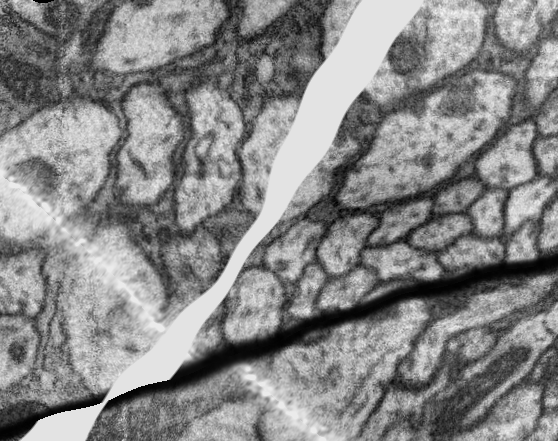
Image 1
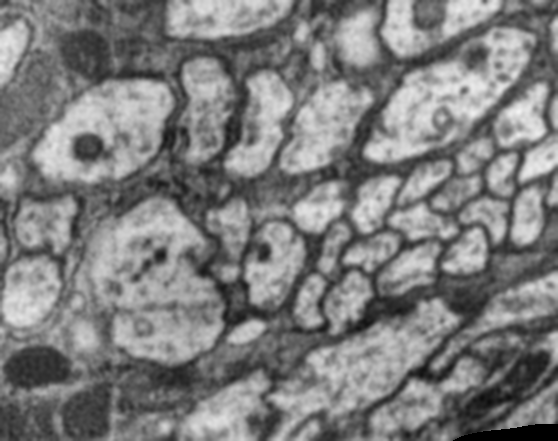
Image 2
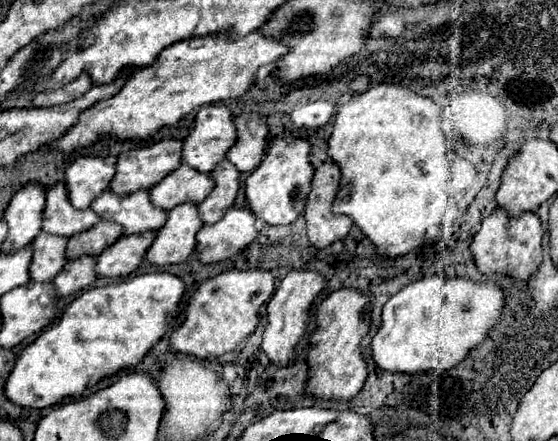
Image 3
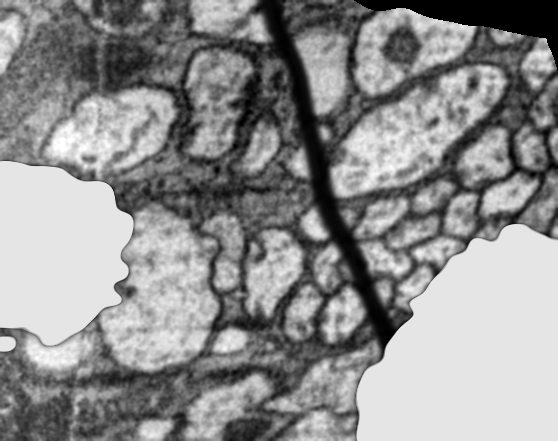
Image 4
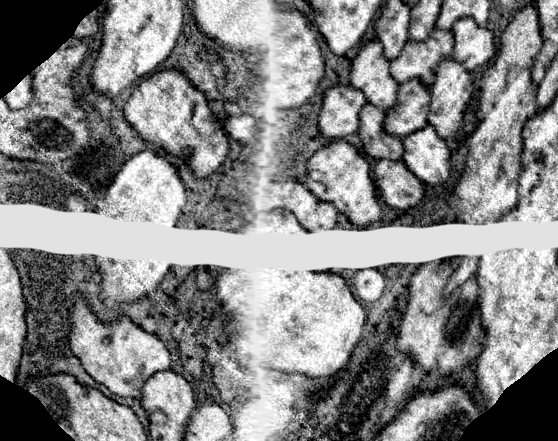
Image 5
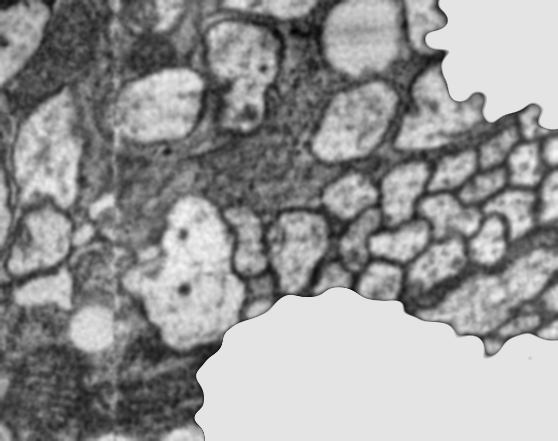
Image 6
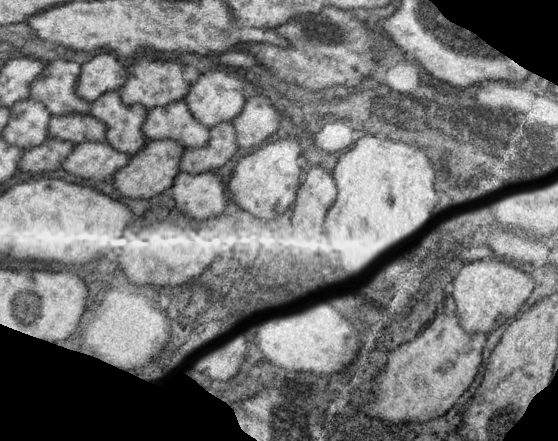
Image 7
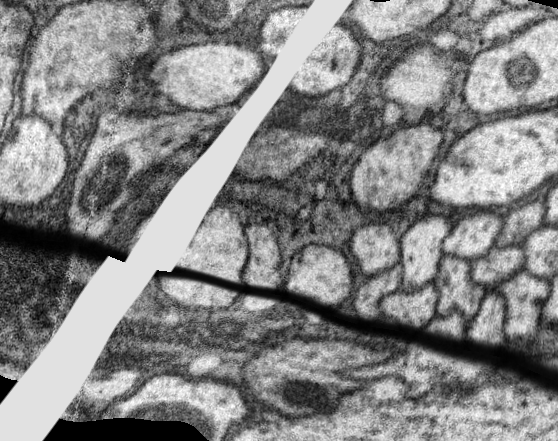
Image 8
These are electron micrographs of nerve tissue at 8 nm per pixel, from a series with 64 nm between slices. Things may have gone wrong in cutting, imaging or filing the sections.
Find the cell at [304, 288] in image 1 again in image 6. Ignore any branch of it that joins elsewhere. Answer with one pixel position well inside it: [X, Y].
[352, 245]

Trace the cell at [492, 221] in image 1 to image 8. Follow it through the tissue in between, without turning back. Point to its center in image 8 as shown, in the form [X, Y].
[543, 255]

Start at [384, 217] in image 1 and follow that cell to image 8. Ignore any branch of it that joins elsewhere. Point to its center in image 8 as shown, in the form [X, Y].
[474, 237]

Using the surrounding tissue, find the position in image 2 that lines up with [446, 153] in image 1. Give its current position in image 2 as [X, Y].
[457, 111]

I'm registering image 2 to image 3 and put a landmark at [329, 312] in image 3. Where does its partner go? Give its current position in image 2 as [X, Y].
[224, 132]

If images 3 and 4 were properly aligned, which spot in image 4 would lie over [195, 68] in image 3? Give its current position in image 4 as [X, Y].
[346, 389]

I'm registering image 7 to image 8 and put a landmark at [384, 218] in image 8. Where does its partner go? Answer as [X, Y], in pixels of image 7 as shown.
[172, 213]

